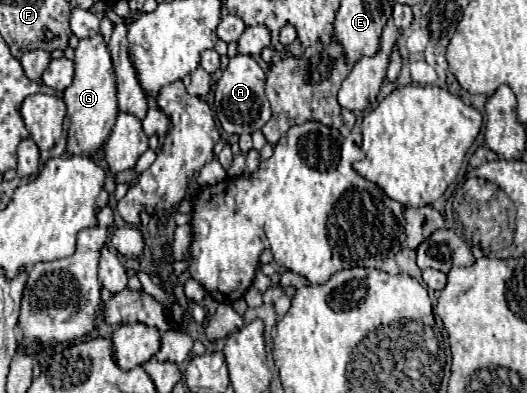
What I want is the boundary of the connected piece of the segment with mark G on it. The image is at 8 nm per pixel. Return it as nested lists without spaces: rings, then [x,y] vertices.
[[[102,35],[80,39],[74,49],[74,81],[64,91],[64,101],[68,107],[68,117],[72,121],[68,131],[68,153],[94,155],[106,141],[118,113],[116,103],[116,75],[110,57],[110,49]]]

